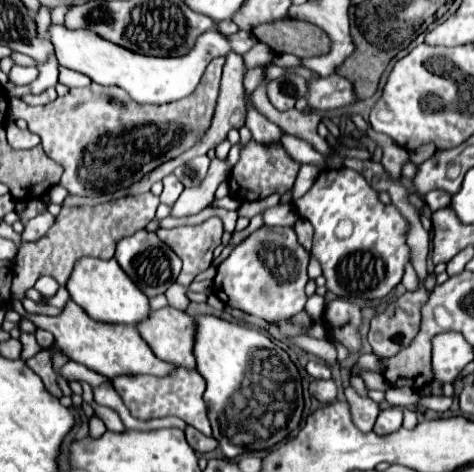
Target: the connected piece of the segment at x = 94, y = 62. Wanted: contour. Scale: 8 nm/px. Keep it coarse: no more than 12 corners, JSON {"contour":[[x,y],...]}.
{"contour":[[50,27],[62,67],[136,103],[188,97],[230,43],[206,31],[180,57],[144,57]]}

